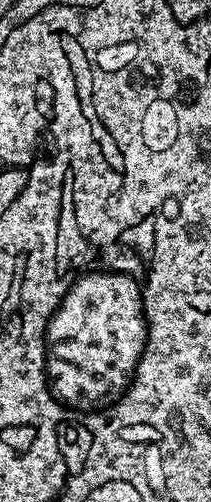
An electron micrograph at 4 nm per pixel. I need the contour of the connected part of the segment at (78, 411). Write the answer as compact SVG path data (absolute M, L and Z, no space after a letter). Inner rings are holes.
M117 273L112 277L105 277L109 279L85 279L89 277L80 277L77 276L72 278L66 282L65 290L60 294L57 299L57 304L54 304L55 311L61 311L63 313L63 317L59 317L59 319L53 319L53 323L49 323L47 325L47 329L45 329L45 333L42 333L42 338L38 347L38 356L41 361L41 368L39 370L43 371L43 367L51 367L53 365L53 359L57 359L57 361L67 361L67 357L69 359L73 359L73 361L77 361L77 363L81 363L81 365L85 365L85 367L89 367L89 369L93 369L93 371L97 371L101 377L103 377L103 383L107 383L109 385L109 389L111 391L115 391L115 393L109 393L109 395L101 395L101 397L97 397L97 399L87 399L87 397L81 397L81 403L73 403L73 401L69 401L69 414L67 417L75 417L76 420L92 418L94 415L99 415L102 413L107 413L108 410L116 410L116 408L121 404L123 399L126 399L131 392L133 392L133 387L136 384L136 374L139 373L140 365L143 361L144 354L147 353L147 341L149 340L151 333L151 320L148 316L148 289L151 282L151 277L139 277L130 273ZM81 337L85 337L87 341L97 341L97 343L93 343L93 347L91 345L83 345L81 347Z

